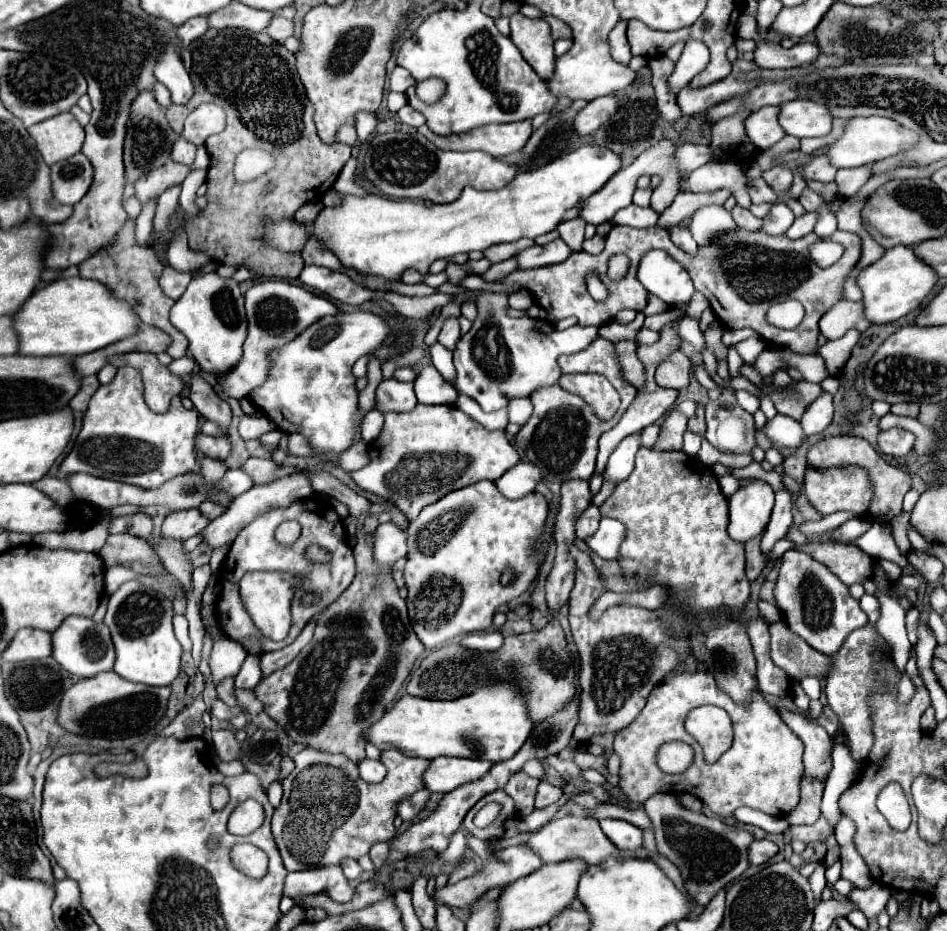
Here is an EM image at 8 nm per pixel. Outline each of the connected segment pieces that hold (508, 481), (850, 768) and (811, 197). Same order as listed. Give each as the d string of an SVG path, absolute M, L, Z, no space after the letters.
M519 463L509 471L505 471L505 475L495 481L495 485L509 499L517 499L525 493L533 493L539 479L541 479L541 471L537 471L533 463Z
M839 743L835 747L835 751L831 753L831 759L833 759L833 767L825 781L821 813L835 827L835 823L839 821L839 803L837 801L839 801L841 793L845 791L845 787L849 787L849 783L853 783L853 779L859 771L859 763L853 761L849 749L843 743Z
M809 187L805 188L802 192L799 202L806 211L817 211L821 205L825 205L825 199L819 193L811 191Z

